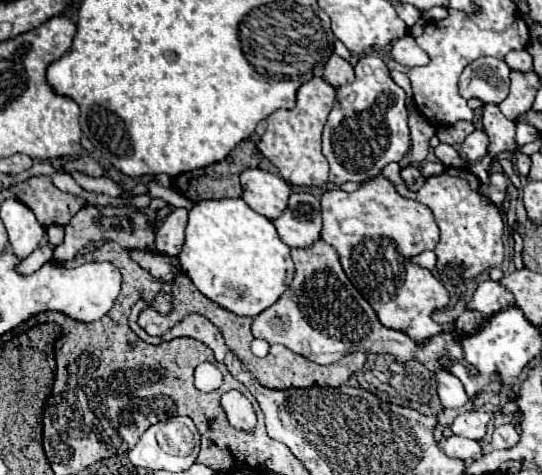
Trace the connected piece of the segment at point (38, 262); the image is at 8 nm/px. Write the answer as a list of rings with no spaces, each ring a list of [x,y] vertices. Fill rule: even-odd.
[[[41,244],[31,256],[27,256],[25,260],[21,260],[21,264],[19,264],[19,272],[23,272],[23,274],[33,274],[35,270],[39,270],[45,262],[49,262],[49,260],[53,260],[53,248],[51,248],[51,244]]]

